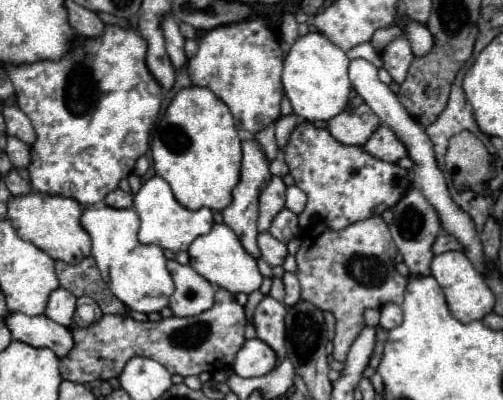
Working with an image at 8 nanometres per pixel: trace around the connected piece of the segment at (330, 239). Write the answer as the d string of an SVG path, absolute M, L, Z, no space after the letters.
M380 215L352 223L344 231L330 231L326 227L318 237L314 237L314 241L302 241L296 253L296 275L302 287L300 295L304 301L310 301L322 311L330 311L334 315L336 335L332 341L332 357L336 361L346 361L350 345L364 327L366 309L380 309L384 303L402 303L408 279L398 275L394 269L396 253L390 229Z

